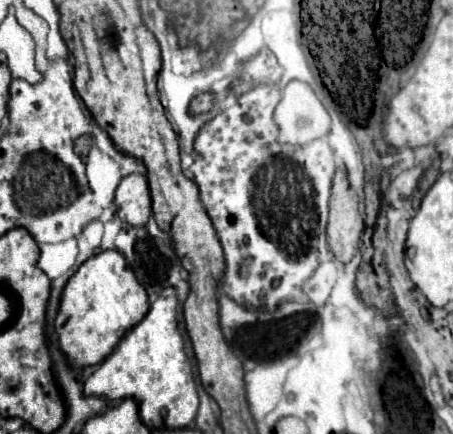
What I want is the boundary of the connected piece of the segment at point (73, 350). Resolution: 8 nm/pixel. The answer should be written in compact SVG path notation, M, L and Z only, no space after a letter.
M105 250L85 260L65 284L55 318L55 332L67 364L79 370L105 360L121 336L133 328L147 314L147 310L147 292L137 282L121 252Z

